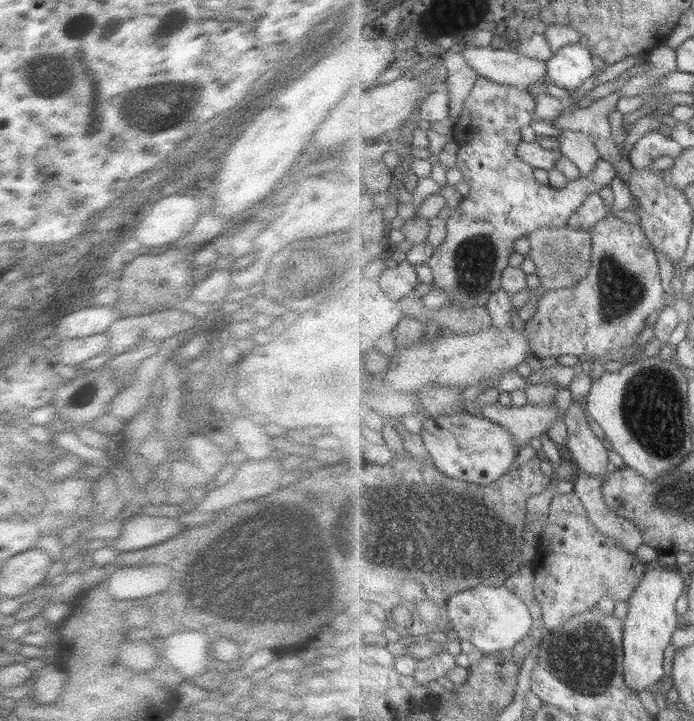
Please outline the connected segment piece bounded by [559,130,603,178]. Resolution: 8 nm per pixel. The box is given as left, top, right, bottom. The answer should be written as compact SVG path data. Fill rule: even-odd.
M566 130L559 140L561 151L580 167L584 178L590 176L596 170L598 162L603 159L596 137L590 134Z

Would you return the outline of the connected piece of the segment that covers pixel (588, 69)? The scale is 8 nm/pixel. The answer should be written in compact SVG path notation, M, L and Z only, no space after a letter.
M564 45L547 62L549 82L569 91L580 88L596 72L594 56L589 45Z

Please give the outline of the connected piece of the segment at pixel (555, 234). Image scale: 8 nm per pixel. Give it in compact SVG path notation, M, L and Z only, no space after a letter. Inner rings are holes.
M570 226L563 228L548 228L538 230L527 237L531 240L532 256L536 260L536 254L544 257L543 265L538 266L536 273L541 279L541 287L546 290L574 288L578 283L588 277L593 266L593 237L590 231L572 229Z

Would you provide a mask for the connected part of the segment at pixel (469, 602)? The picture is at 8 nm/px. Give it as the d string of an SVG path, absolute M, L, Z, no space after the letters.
M506 584L499 587L477 586L452 595L448 617L452 620L452 631L459 634L460 640L471 642L485 655L512 650L535 626L531 607Z

